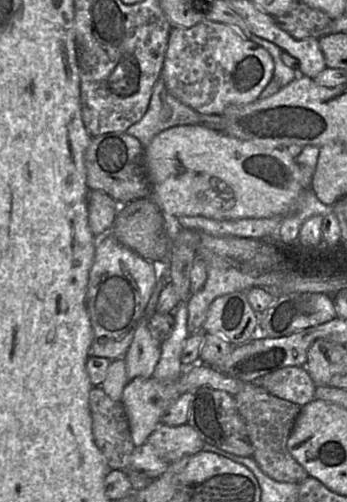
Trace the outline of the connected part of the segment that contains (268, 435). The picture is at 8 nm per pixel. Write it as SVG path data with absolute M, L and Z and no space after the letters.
M253 382L244 383L234 395L238 410L243 417L254 447L253 458L269 477L290 483L300 483L309 474L289 453L287 443L301 406L269 393Z

